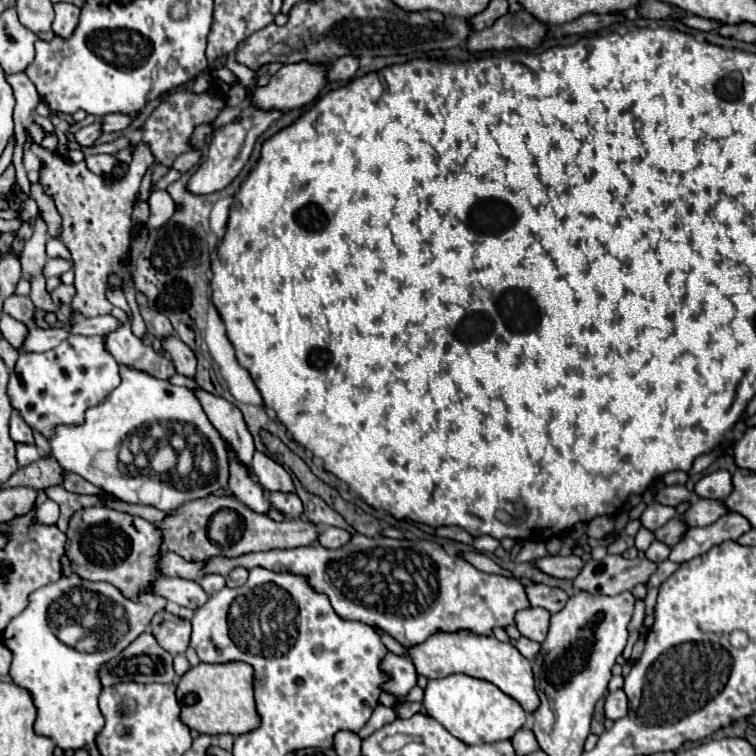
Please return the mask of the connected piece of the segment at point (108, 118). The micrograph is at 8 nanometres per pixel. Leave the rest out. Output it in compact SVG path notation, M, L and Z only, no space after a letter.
M113 113L113 115L105 115L101 117L101 123L103 123L103 131L105 133L111 133L111 131L123 131L131 125L133 117L131 115L121 115L121 113Z

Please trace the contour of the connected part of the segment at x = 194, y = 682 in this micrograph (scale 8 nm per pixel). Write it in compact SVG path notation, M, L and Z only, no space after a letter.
M241 661L223 665L199 663L197 667L191 667L179 679L177 701L181 705L181 721L197 733L241 735L259 725L253 699L253 667Z

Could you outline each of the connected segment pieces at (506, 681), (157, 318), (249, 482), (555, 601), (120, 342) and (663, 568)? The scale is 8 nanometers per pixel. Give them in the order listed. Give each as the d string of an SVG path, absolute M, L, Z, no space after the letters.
M467 631L435 633L425 643L411 647L409 657L415 663L417 673L425 675L427 679L441 679L453 673L465 673L469 677L493 683L505 695L513 697L527 713L533 713L539 707L539 695L535 689L531 663L511 643L501 643L495 637L479 637Z
M137 295L137 303L139 303L141 315L143 315L143 319L145 319L147 331L149 331L153 337L161 339L161 335L173 335L173 333L175 333L175 331L173 331L173 325L169 323L169 319L167 319L163 313L159 313L159 311L149 311L149 309L147 309L147 303L145 303L145 297L143 297L143 295Z
M229 451L229 465L231 465L231 477L229 477L227 491L235 495L241 503L245 503L249 509L257 513L267 513L271 505L265 501L261 493L261 485L253 477L247 475L245 467L235 459L233 451Z
M543 583L529 585L527 587L527 597L529 597L533 607L543 607L549 613L561 611L561 607L565 607L565 603L569 601L569 595L563 589L549 587L549 585L543 585Z
M129 323L105 335L105 345L121 365L137 367L137 371L149 371L149 375L157 379L171 379L175 375L171 359L159 355L157 351L151 351L141 339L131 333Z
M669 559L658 564L657 571L651 575L651 577L646 582L648 589L653 587L658 587L662 584L669 576L672 575L678 568L680 564L676 564Z

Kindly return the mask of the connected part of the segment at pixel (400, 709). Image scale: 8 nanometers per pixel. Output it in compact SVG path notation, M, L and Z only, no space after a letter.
M397 703L395 711L399 713L401 719L411 719L415 713L419 713L423 709L421 703Z

